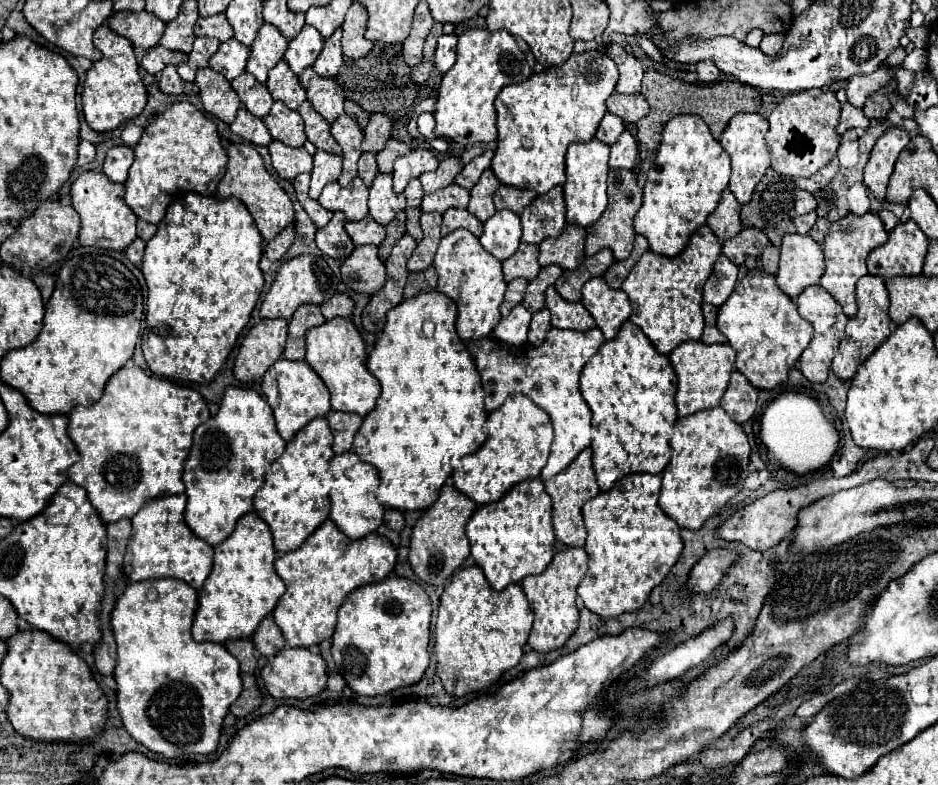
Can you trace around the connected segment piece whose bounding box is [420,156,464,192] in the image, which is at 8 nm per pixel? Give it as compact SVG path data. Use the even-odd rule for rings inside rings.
M446 158L440 162L440 166L434 172L426 172L420 176L424 192L436 192L440 188L446 188L448 184L454 182L454 176L464 168L460 158Z

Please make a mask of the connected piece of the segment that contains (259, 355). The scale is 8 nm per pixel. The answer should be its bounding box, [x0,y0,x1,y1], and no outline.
[234,318,288,382]

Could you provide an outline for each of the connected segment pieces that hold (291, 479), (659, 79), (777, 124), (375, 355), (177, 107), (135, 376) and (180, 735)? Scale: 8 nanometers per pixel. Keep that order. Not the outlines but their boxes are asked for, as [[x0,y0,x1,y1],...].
[[253,418,334,552],[636,70,762,160],[766,90,842,178],[352,290,490,511],[126,102,226,224],[68,364,210,522],[110,578,242,758]]

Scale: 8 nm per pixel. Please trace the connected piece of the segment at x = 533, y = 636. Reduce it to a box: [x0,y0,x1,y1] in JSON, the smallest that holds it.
[522,546,588,652]

